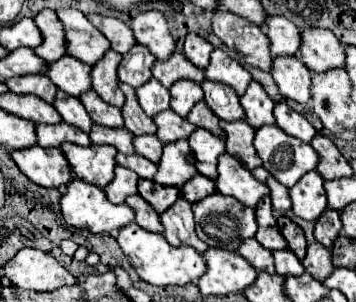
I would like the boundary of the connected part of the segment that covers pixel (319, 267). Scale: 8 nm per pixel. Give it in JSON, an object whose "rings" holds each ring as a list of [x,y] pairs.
{"rings":[[[295,216],[295,222],[303,228],[303,232],[305,232],[305,238],[307,238],[307,242],[309,242],[309,246],[307,246],[307,256],[305,256],[305,260],[303,260],[303,266],[305,266],[305,270],[313,276],[313,278],[317,278],[317,280],[325,280],[325,278],[329,278],[329,274],[333,274],[333,270],[335,270],[335,266],[333,266],[333,262],[331,262],[331,250],[329,248],[325,248],[325,246],[321,246],[315,238],[313,238],[313,222],[305,222],[305,220],[301,220],[301,218],[297,218]]]}

